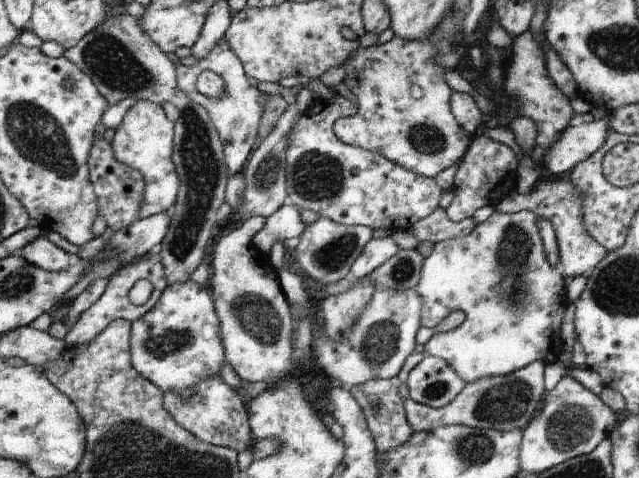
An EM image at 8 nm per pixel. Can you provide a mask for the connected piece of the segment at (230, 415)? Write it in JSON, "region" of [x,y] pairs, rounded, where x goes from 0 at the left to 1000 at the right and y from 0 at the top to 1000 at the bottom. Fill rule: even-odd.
{"region":[[[338,785],[322,797],[316,793],[297,835],[285,835],[279,822],[260,818],[255,822],[255,847],[279,889],[285,889],[291,902],[319,927],[366,939],[369,950],[390,939],[388,927],[396,908],[391,900],[387,851],[379,843],[376,826],[362,814],[351,793]]]}

